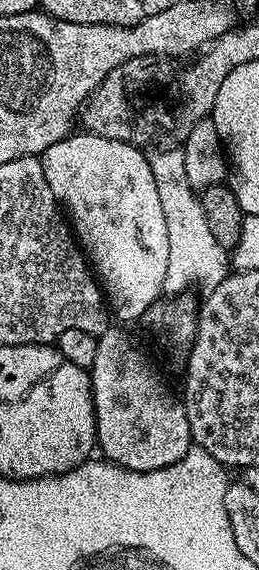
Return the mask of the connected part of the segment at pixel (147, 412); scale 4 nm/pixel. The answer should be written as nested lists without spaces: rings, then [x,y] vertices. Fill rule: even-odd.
[[[109,328],[103,334],[97,337],[98,352],[94,352],[94,364],[90,371],[92,380],[92,399],[94,400],[94,412],[96,413],[96,444],[101,454],[107,461],[113,462],[116,466],[121,466],[127,470],[134,472],[150,472],[158,468],[166,468],[170,464],[174,464],[178,460],[182,460],[182,456],[186,456],[186,452],[192,449],[194,443],[192,441],[192,433],[190,432],[190,420],[186,420],[186,408],[183,401],[179,397],[172,395],[172,390],[166,383],[160,379],[160,374],[154,367],[148,363],[148,358],[123,334],[120,330]]]

